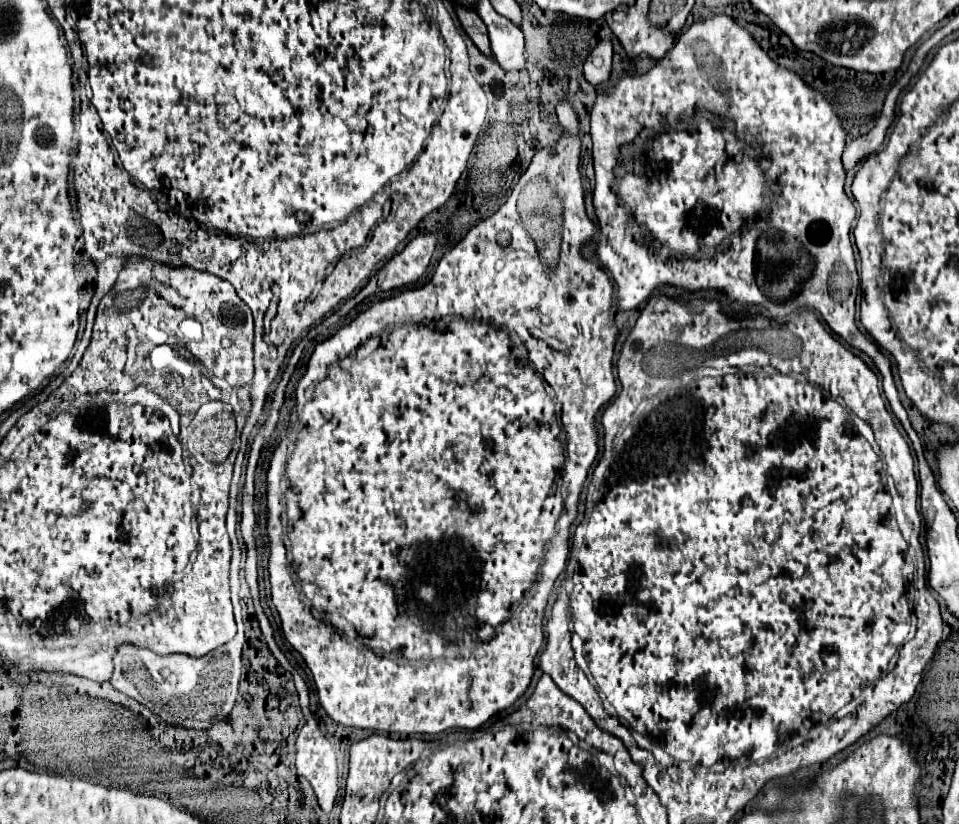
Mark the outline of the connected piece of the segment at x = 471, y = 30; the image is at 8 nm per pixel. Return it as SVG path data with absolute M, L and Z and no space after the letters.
M457 6L457 18L465 30L465 34L473 40L473 44L479 48L481 54L493 56L491 46L489 46L489 36L487 36L487 26L479 18L475 10L465 10L463 6Z

